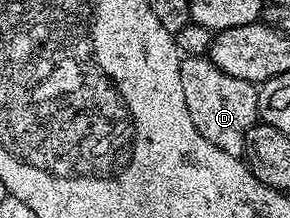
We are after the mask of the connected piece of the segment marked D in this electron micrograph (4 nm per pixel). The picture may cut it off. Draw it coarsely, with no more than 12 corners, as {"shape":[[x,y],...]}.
{"shape":[[206,56],[180,63],[192,126],[233,156],[259,123],[258,88]]}

